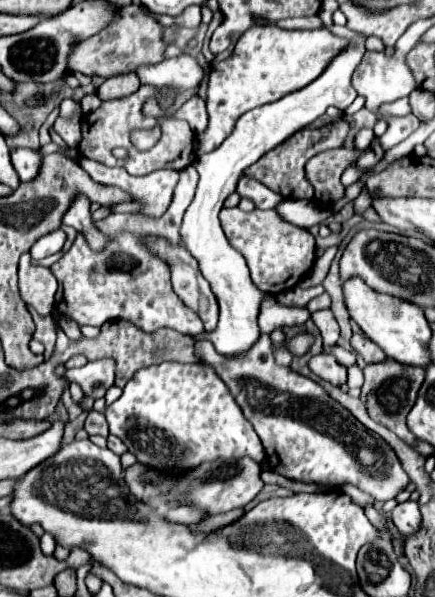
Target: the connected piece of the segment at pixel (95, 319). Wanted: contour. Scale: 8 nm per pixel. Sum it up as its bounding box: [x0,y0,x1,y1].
[54,165,204,335]

